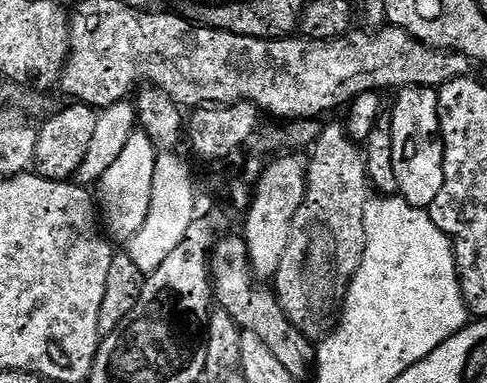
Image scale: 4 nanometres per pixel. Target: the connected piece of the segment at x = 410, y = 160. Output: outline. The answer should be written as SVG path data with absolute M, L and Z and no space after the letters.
M406 87L400 92L397 104L391 108L393 116L393 148L395 149L395 181L400 198L407 200L412 207L427 209L439 197L439 189L443 189L445 174L443 173L443 161L445 160L445 143L441 139L441 122L439 121L439 101L437 100L438 92L432 87Z

